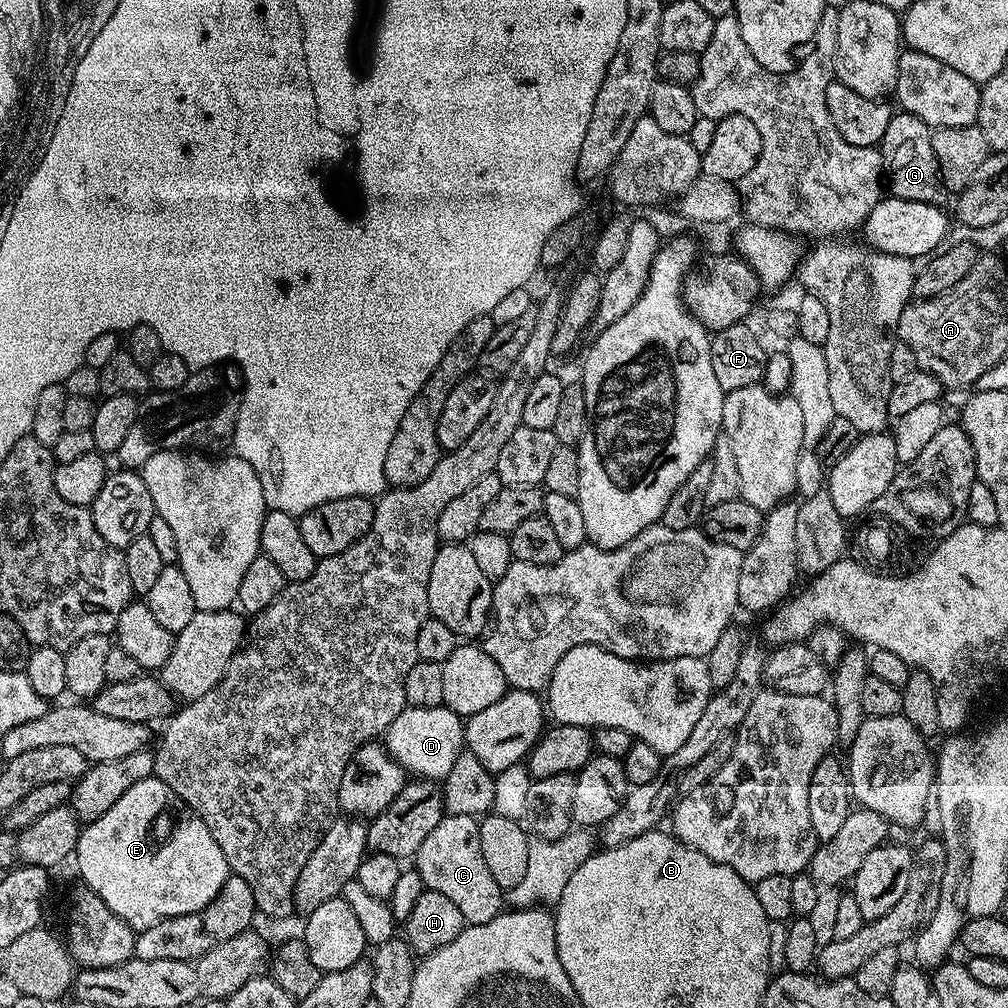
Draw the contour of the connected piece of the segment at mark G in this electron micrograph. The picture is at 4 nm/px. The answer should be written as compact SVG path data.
M900 110L892 115L890 126L886 126L886 134L882 134L878 145L884 158L886 188L891 195L910 202L926 202L937 206L945 203L946 193L944 183L940 180L938 158L934 158L932 134L933 129L922 122L922 118L914 118L914 114Z

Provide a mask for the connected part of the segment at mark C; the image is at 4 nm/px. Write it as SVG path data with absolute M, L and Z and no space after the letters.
M445 814L442 822L430 830L426 842L416 851L414 867L422 878L425 889L429 892L443 894L450 898L454 906L462 913L468 924L485 924L499 916L506 904L505 889L494 882L490 869L482 858L480 845L480 825L477 817L458 814Z

